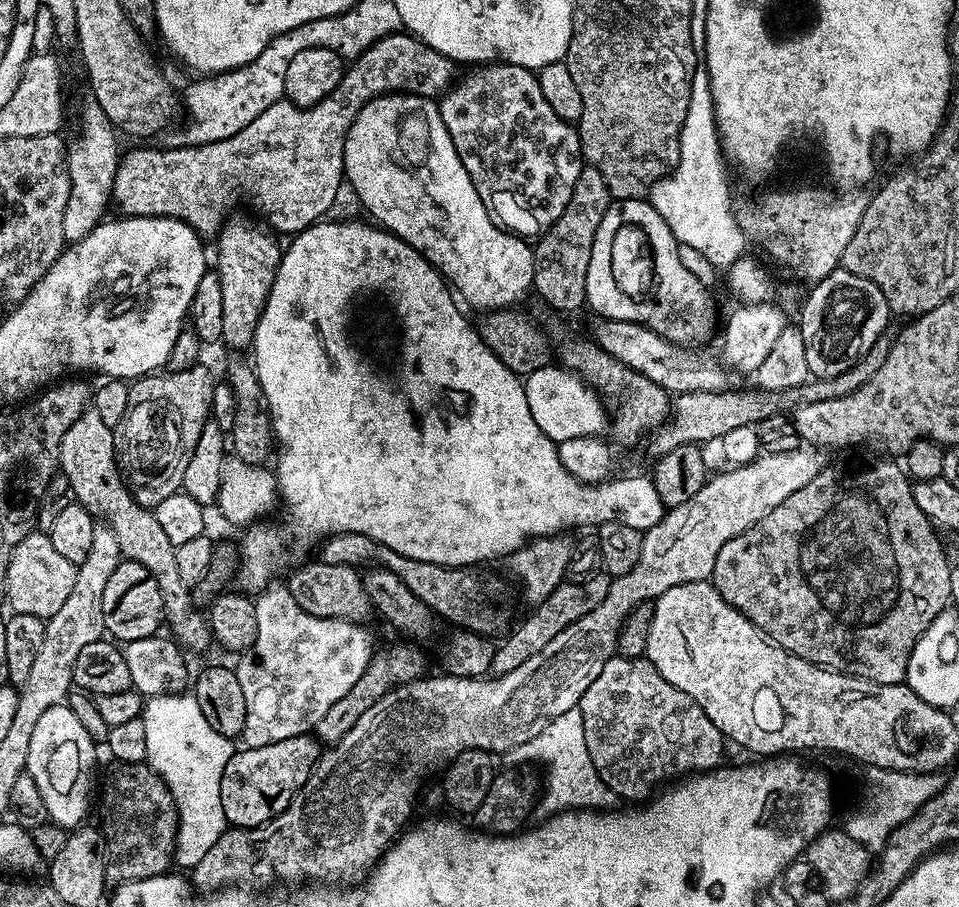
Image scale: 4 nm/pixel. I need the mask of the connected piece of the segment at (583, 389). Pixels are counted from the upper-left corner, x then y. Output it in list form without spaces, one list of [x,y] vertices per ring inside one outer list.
[[[549,366],[542,370],[534,370],[523,381],[526,394],[526,406],[530,406],[530,414],[534,414],[534,422],[538,422],[538,430],[554,441],[570,438],[586,438],[600,436],[609,427],[610,416],[604,412],[605,401],[592,385],[575,372],[563,366]]]

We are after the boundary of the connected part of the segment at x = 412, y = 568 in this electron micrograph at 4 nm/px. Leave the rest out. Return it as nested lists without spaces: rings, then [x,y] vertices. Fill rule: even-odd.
[[[334,532],[321,544],[324,545],[320,548],[319,563],[350,566],[357,570],[365,566],[389,568],[394,574],[398,574],[398,578],[402,578],[402,582],[406,582],[406,590],[410,590],[414,598],[421,600],[429,612],[437,617],[445,616],[450,623],[456,624],[452,626],[459,626],[461,629],[487,637],[492,634],[491,630],[494,628],[500,630],[509,627],[508,612],[500,601],[504,588],[492,576],[479,576],[476,573],[479,571],[476,570],[418,562],[414,558],[406,558],[390,550],[390,546],[382,546],[382,542],[374,542],[374,538],[366,538],[366,534]]]

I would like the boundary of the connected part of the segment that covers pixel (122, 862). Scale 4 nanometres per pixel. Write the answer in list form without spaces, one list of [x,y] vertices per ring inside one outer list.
[[[119,762],[111,765],[113,768],[104,776],[104,785],[99,785],[98,796],[100,792],[100,816],[104,819],[102,823],[102,835],[104,837],[104,879],[109,885],[115,886],[125,884],[131,880],[141,880],[151,876],[162,876],[169,871],[168,867],[173,867],[174,853],[176,851],[176,829],[178,827],[178,817],[176,814],[176,803],[170,794],[168,787],[164,785],[164,779],[159,776],[154,769],[149,768],[147,763],[143,764],[122,764]]]

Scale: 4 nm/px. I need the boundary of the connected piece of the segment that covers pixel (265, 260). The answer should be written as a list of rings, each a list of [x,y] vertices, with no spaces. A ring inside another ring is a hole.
[[[233,215],[218,233],[214,271],[222,282],[222,340],[232,348],[247,349],[256,324],[274,286],[280,265],[282,244],[267,227],[248,224],[244,216]]]

